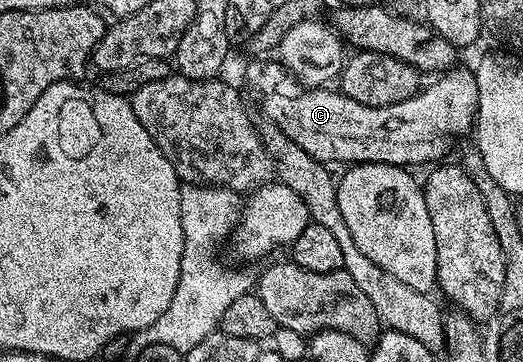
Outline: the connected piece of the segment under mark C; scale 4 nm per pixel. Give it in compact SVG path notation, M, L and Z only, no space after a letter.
M456 66L437 78L427 89L425 87L408 100L380 106L360 104L326 86L307 88L292 78L288 80L294 86L290 102L270 102L265 91L260 106L270 116L271 125L327 166L332 162L372 162L415 168L418 164L432 164L443 159L440 157L448 148L448 138L469 131L477 117L477 80L470 68Z

